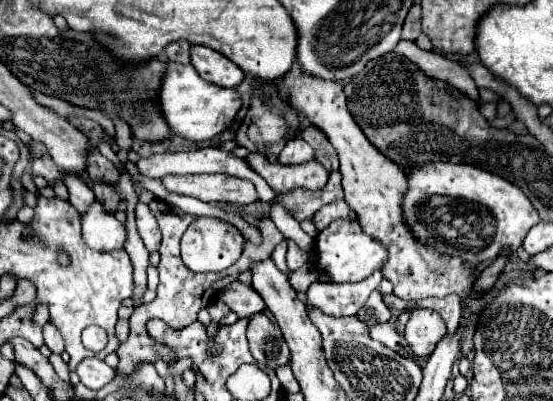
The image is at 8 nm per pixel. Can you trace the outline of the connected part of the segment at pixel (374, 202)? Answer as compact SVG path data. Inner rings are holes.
M295 62L289 74L277 80L277 86L283 94L289 96L293 108L301 110L305 118L323 130L329 142L335 146L341 160L339 170L343 174L345 202L357 214L357 222L363 232L371 238L381 240L389 250L389 260L383 266L383 276L393 284L393 294L401 300L419 300L429 296L445 298L449 294L473 298L477 280L475 268L463 262L459 256L439 254L437 250L431 250L431 246L419 242L407 230L407 222L403 222L403 194L407 194L407 174L395 162L389 162L389 158L375 150L375 146L371 146L371 142L361 134L359 126L353 122L347 110L347 98L341 84L301 74L299 64Z

